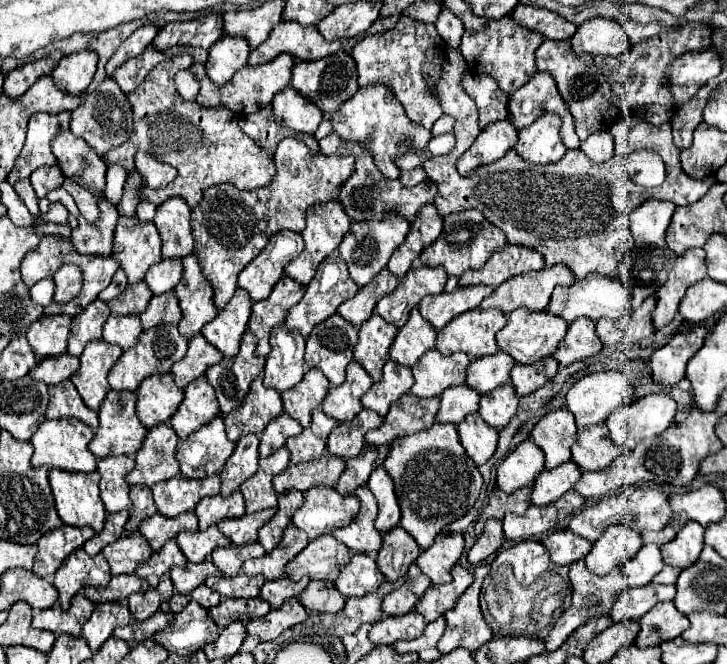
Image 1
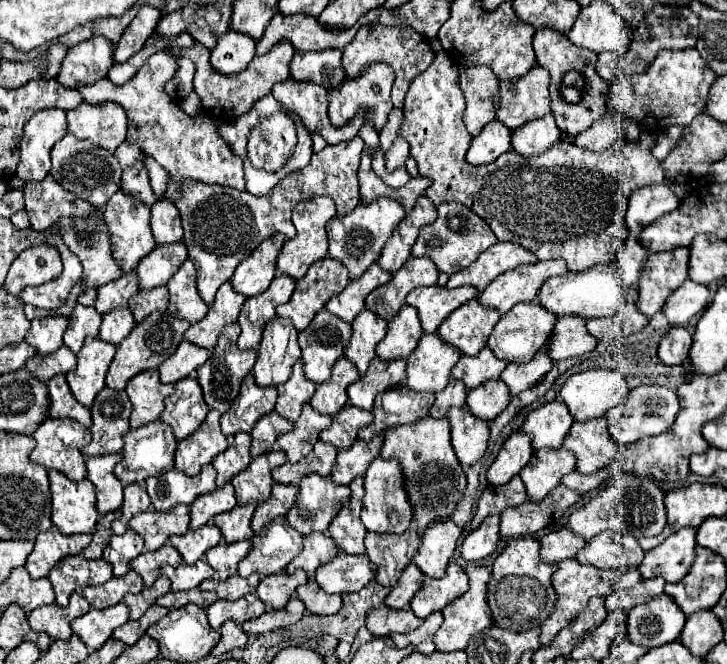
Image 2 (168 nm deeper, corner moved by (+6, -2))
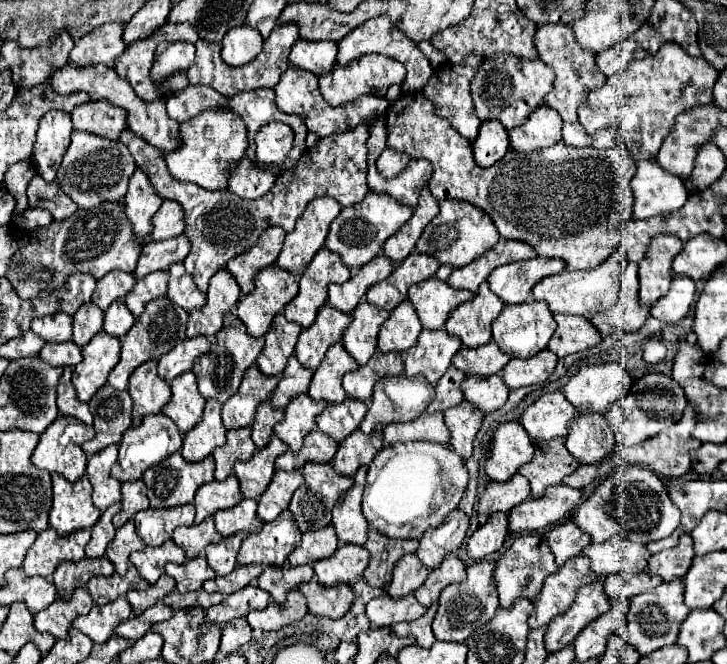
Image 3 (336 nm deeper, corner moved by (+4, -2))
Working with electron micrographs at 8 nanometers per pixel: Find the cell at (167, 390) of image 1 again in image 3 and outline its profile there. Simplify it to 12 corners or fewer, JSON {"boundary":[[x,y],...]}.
{"boundary":[[156,361],[132,373],[132,425],[160,413],[172,395]]}

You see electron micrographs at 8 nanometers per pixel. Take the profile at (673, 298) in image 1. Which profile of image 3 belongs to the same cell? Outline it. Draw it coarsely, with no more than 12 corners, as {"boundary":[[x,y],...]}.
{"boundary":[[674,235],[652,239],[638,263],[640,303],[666,295],[672,261],[682,251]]}

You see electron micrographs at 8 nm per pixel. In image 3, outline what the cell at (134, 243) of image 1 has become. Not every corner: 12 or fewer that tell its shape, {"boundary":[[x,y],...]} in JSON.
{"boundary":[[144,171],[130,177],[122,199],[140,245],[152,235],[152,217],[162,199]]}

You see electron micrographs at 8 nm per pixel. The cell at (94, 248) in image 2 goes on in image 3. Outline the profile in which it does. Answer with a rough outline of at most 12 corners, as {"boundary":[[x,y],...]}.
{"boundary":[[122,203],[78,209],[34,231],[6,277],[20,299],[72,273],[134,273],[140,245]]}

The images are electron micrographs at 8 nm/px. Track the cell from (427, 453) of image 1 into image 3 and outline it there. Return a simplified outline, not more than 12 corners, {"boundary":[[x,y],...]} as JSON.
{"boundary":[[442,413],[384,427],[384,443],[432,441],[450,445]]}

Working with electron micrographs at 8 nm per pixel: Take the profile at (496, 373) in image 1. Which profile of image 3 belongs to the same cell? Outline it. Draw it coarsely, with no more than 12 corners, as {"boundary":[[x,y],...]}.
{"boundary":[[492,341],[454,355],[466,377],[492,377],[512,357]]}

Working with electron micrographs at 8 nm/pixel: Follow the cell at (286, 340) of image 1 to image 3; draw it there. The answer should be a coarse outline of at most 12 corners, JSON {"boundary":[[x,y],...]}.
{"boundary":[[282,313],[256,359],[264,375],[282,375],[302,327]]}

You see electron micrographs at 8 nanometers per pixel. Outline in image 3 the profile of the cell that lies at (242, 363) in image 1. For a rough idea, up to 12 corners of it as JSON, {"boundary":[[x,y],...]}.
{"boundary":[[224,317],[192,369],[202,397],[226,403],[256,363],[264,337]]}

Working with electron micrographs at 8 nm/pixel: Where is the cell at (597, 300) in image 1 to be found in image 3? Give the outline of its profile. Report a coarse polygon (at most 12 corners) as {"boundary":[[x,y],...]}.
{"boundary":[[616,249],[594,269],[562,271],[534,285],[552,313],[602,313],[618,299]]}

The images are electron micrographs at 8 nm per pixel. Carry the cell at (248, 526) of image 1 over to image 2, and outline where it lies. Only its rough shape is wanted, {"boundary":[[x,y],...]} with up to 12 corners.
{"boundary":[[256,503],[216,515],[214,525],[228,543],[252,541]]}

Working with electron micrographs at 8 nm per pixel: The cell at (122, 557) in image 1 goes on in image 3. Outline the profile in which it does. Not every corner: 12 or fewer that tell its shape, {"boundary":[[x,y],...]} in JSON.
{"boundary":[[134,523],[116,529],[106,557],[118,575],[128,571],[128,555],[144,551]]}

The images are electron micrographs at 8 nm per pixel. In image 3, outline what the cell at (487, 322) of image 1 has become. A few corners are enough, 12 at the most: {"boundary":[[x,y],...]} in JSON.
{"boundary":[[482,283],[448,317],[448,333],[466,347],[492,339],[504,303]]}

